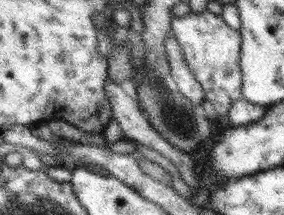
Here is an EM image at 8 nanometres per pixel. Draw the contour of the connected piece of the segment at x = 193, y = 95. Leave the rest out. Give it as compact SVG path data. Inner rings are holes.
M169 31L168 37L164 40L165 53L167 53L167 63L170 68L169 79L176 92L186 96L196 108L201 108L204 101L204 90L193 76L189 65L183 60L181 45Z

